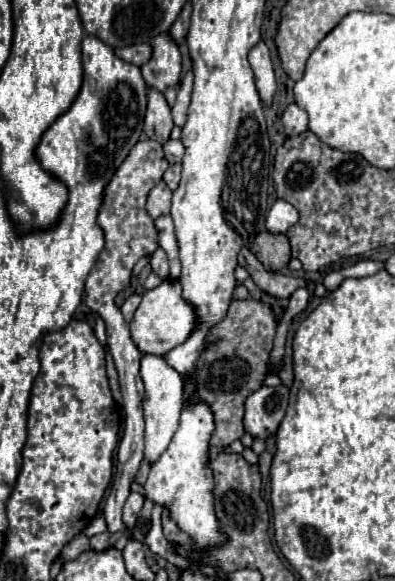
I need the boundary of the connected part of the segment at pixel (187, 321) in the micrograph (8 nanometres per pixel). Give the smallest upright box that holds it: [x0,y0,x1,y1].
[131,279,195,355]

